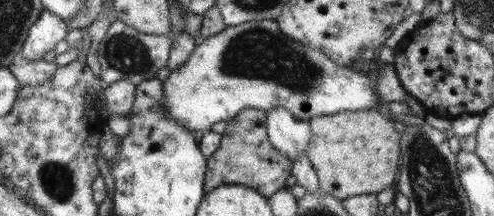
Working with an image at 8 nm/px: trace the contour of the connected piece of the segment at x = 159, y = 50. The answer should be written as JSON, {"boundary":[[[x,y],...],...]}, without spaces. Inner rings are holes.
{"boundary":[[[116,18],[109,24],[97,50],[95,50],[103,86],[106,87],[115,81],[129,81],[136,85],[155,78],[157,70],[167,64],[172,40],[173,36],[141,34]]]}

